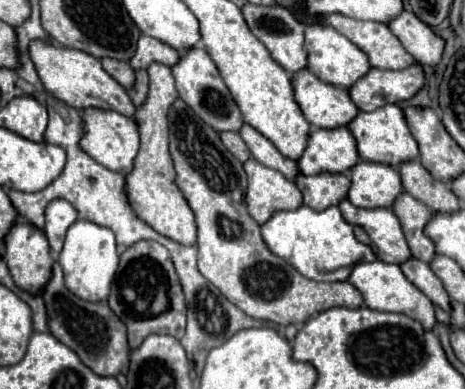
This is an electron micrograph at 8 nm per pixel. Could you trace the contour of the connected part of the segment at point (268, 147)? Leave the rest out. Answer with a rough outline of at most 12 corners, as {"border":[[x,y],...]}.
{"border":[[252,126],[240,128],[242,140],[260,164],[290,182],[300,174],[294,160],[282,156]]}

